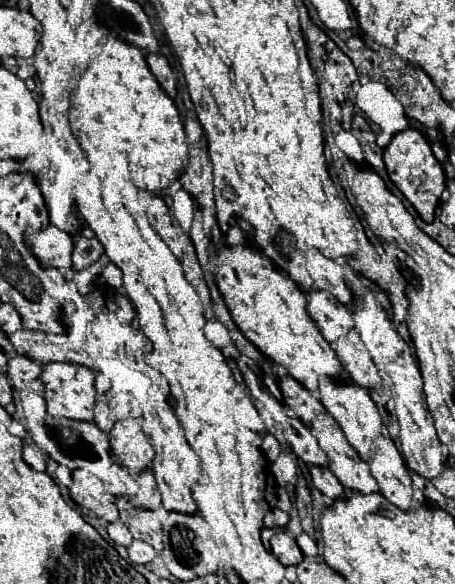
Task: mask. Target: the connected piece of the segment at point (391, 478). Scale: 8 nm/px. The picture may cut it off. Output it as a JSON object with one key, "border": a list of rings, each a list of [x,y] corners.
{"border":[[[380,444],[374,458],[370,460],[372,476],[380,484],[382,496],[398,506],[402,512],[412,512],[414,486],[410,470],[394,444]]]}

